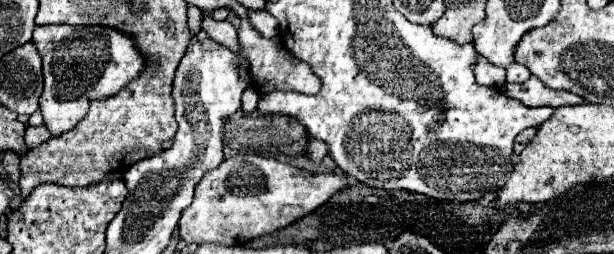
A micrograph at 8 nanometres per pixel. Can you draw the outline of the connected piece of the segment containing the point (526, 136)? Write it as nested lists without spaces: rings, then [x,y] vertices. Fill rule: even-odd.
[[[527,128],[525,132],[521,132],[521,134],[517,134],[517,138],[515,138],[515,154],[521,154],[523,152],[523,148],[533,140],[533,136],[537,134],[537,130],[535,128]]]

